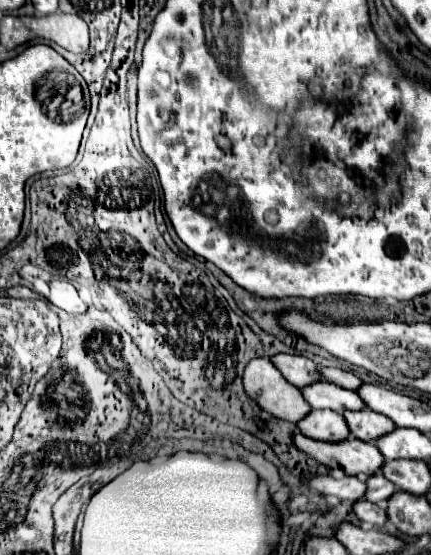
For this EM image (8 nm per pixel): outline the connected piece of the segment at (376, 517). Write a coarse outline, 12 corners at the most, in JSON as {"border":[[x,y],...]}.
{"border":[[367,499],[353,505],[363,523],[383,527],[387,523],[385,507]]}

